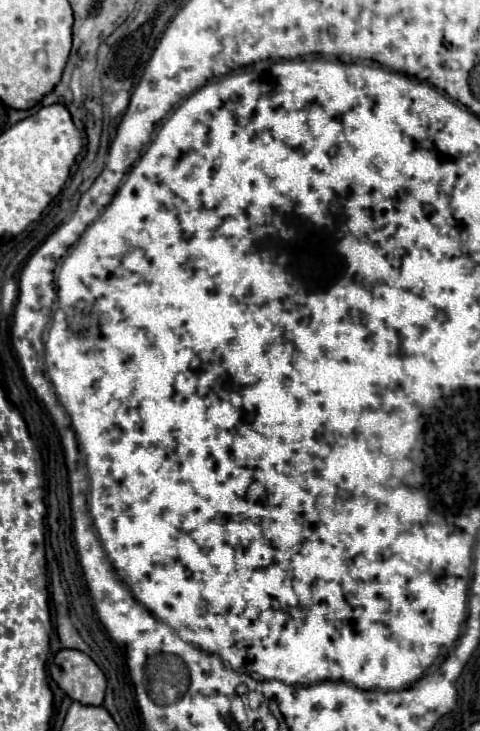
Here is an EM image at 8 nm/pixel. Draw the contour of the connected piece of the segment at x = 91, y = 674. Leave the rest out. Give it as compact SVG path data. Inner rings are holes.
M60 650L50 664L50 676L72 700L84 706L100 706L104 700L104 672L80 650Z

